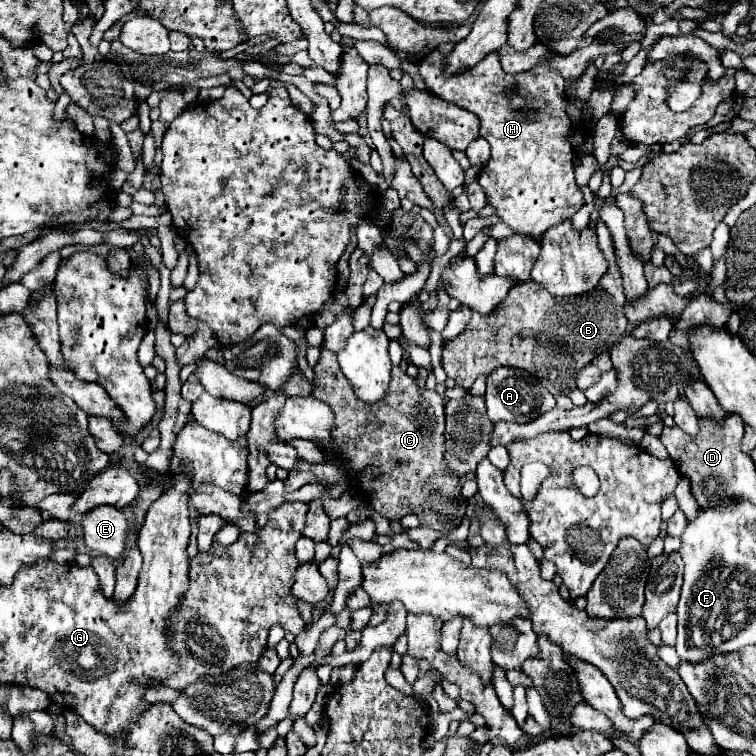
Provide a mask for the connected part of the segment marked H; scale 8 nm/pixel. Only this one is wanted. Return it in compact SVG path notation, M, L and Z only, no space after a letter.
M433 50L419 62L419 74L425 80L427 88L441 98L447 98L447 102L455 102L483 118L481 136L491 144L491 158L487 166L479 174L479 184L483 186L487 194L487 204L497 208L497 216L505 224L509 224L517 234L525 236L539 236L551 226L561 224L563 220L569 220L585 202L583 194L575 184L573 176L573 144L571 144L571 132L575 122L567 116L567 98L565 98L565 86L563 78L557 70L549 66L547 60L539 62L533 70L523 74L507 74L501 68L499 52L487 54L483 60L479 60L473 68L459 72L459 74L445 74L445 56L439 50Z

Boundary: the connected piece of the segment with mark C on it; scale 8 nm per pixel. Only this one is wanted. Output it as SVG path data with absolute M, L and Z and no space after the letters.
M331 350L321 352L313 370L315 398L329 404L335 412L335 438L343 444L349 482L353 470L357 486L361 486L375 512L387 520L403 518L413 512L421 522L429 522L431 526L443 526L445 516L453 516L461 522L467 498L459 494L459 480L447 476L443 470L443 398L433 390L421 392L411 376L401 368L393 368L387 398L377 404L365 404L355 398L355 392L347 378L343 378L337 356Z

